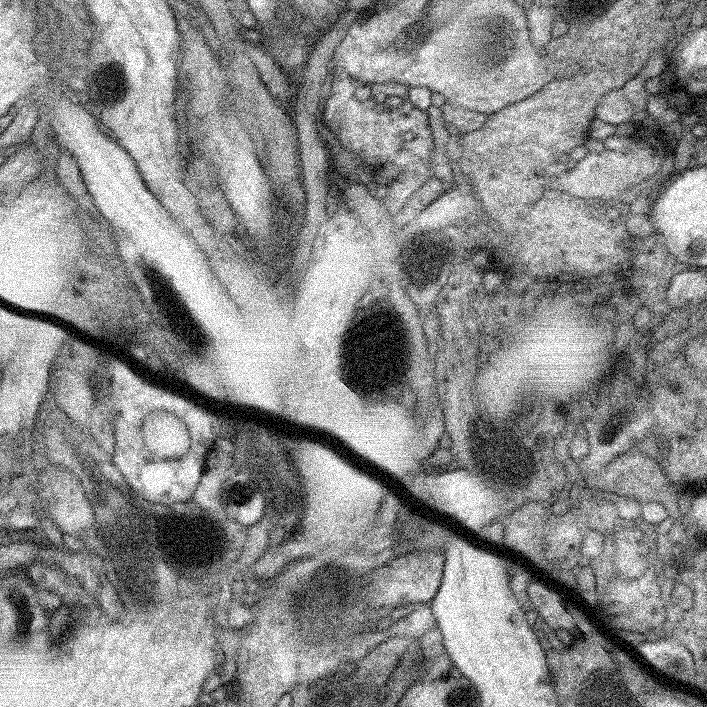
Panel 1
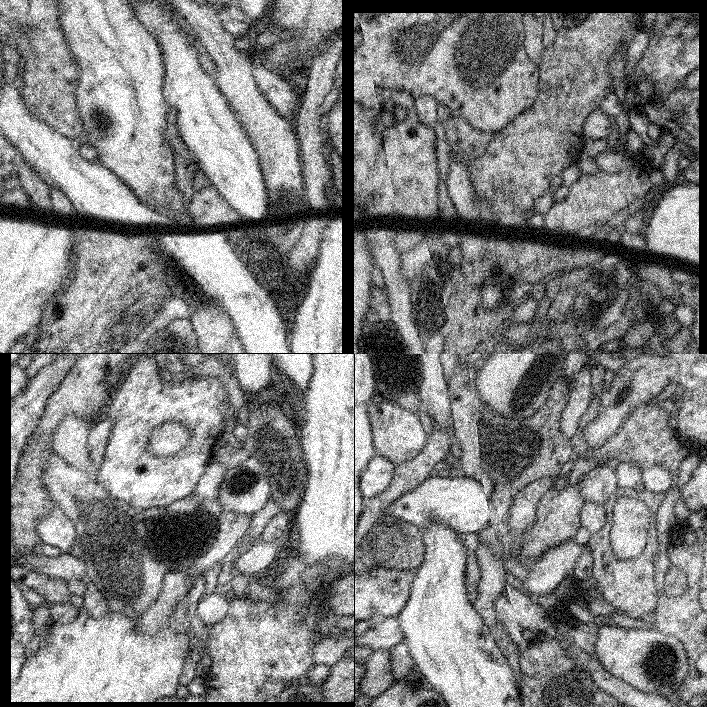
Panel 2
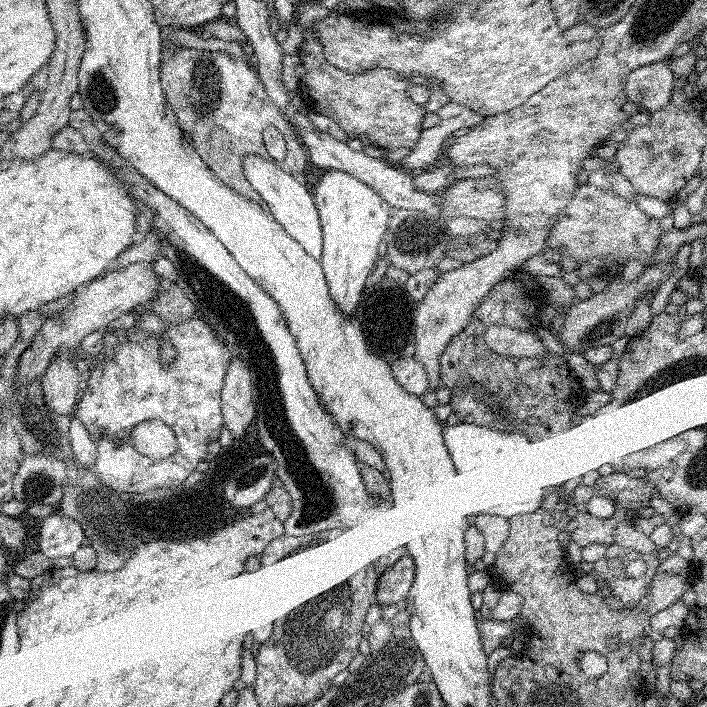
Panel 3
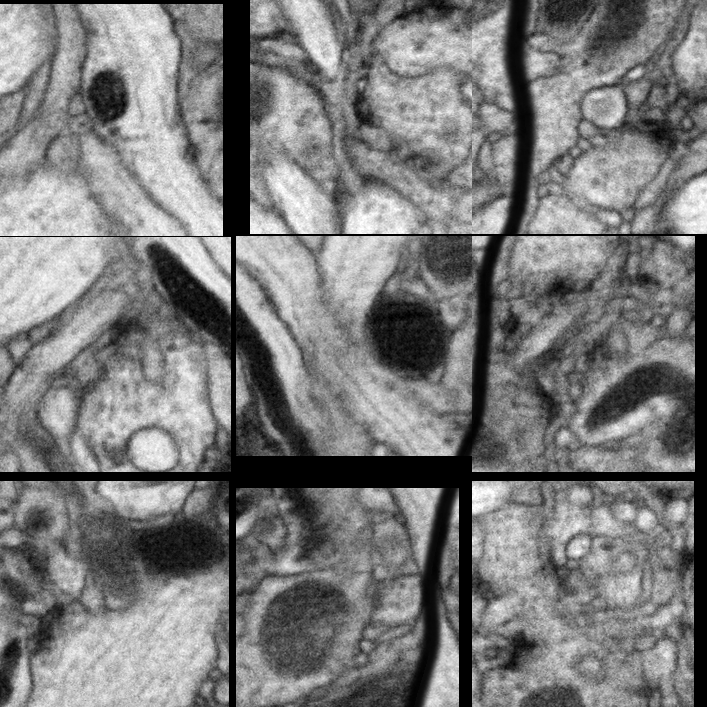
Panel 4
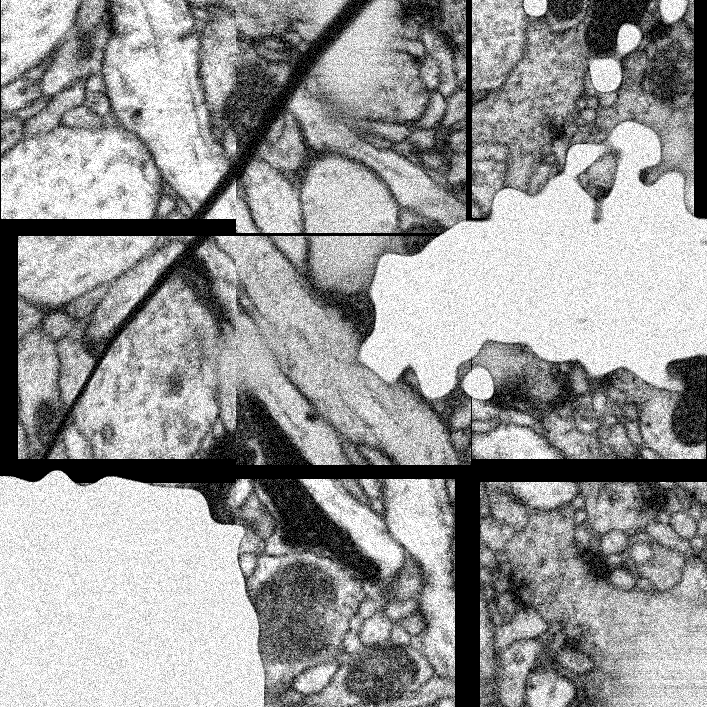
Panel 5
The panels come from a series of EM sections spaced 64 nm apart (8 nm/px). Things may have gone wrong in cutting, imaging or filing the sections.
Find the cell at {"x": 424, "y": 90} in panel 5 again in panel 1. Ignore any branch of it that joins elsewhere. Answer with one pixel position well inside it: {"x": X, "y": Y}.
{"x": 378, "y": 135}

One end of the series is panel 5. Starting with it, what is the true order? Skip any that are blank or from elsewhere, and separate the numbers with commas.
5, 3, 4, 1, 2

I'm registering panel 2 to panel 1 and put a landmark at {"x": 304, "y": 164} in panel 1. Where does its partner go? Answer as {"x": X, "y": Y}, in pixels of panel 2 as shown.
{"x": 307, "y": 176}

